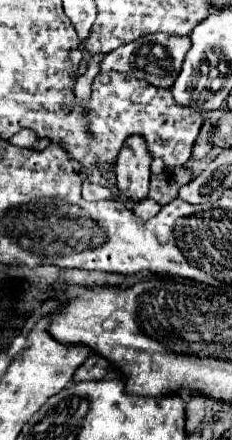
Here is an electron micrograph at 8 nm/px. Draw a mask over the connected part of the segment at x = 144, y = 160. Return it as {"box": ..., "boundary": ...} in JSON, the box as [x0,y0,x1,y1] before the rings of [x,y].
{"box":[115,136,153,200],"boundary":[[[129,136],[115,164],[117,186],[127,198],[131,200],[147,198],[151,162],[153,162],[153,156],[149,156],[149,148],[145,148],[145,142],[141,142],[141,136]]]}

